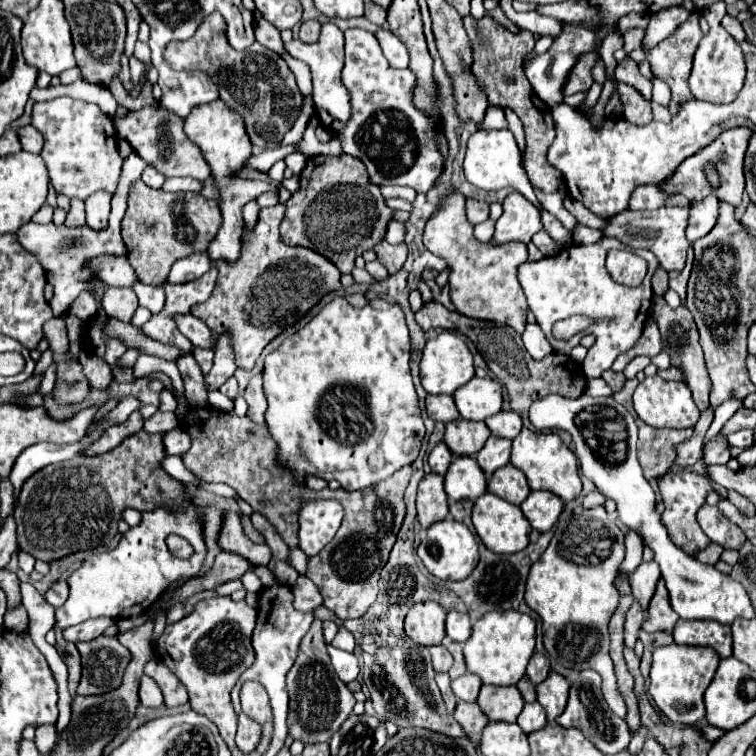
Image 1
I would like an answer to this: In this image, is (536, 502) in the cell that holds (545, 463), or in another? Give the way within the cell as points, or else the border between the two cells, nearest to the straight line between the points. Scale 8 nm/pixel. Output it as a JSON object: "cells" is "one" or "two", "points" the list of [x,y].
{"cells":"two","points":[[532,490],[550,491],[551,493],[557,495],[557,497],[560,497],[565,502]]}

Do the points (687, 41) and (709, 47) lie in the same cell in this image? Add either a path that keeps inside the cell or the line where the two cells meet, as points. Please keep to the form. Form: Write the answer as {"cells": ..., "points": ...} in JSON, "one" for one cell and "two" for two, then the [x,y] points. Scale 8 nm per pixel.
{"cells":"two","points":[[694,98],[689,89],[688,78],[693,66],[695,53],[704,34]]}

